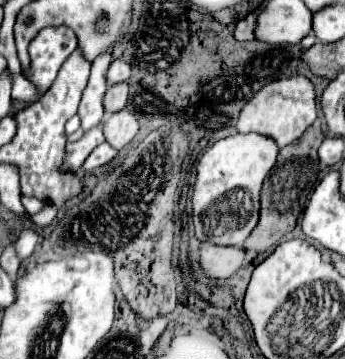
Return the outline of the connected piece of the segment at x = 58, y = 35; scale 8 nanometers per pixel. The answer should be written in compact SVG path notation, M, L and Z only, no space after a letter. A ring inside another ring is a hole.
M47 26L37 32L29 44L29 70L21 68L21 74L35 84L37 92L43 94L53 84L61 62L77 48L77 36L67 26Z

